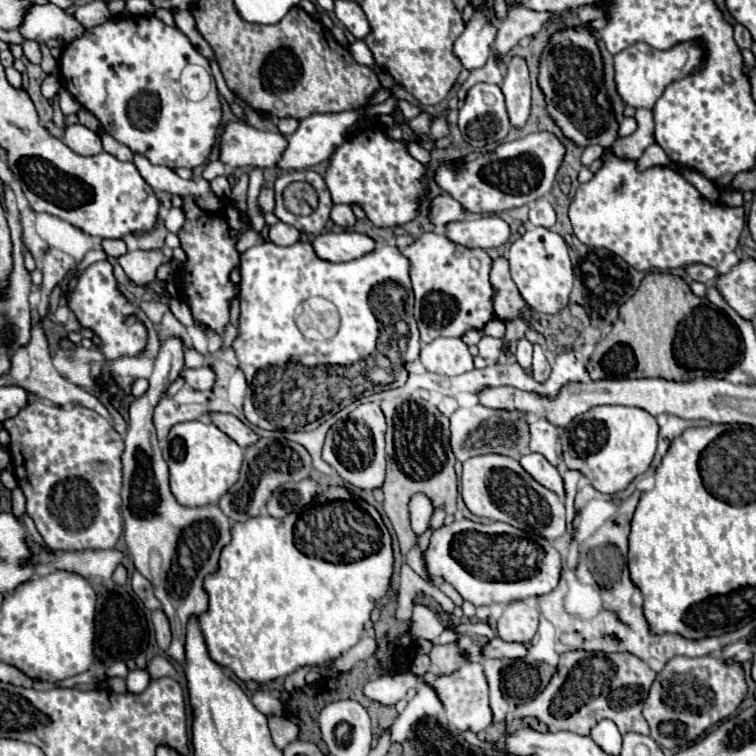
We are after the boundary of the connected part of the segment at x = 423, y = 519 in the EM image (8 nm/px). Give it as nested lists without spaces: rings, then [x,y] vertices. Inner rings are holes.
[[[414,495],[410,501],[410,521],[412,521],[412,529],[416,535],[422,535],[422,531],[428,527],[428,521],[432,517],[434,509],[428,497],[424,495]]]

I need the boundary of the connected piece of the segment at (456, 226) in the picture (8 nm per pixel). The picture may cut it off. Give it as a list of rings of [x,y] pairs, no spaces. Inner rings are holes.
[[[496,215],[482,219],[462,219],[446,225],[446,237],[464,247],[494,249],[510,239],[510,227]]]

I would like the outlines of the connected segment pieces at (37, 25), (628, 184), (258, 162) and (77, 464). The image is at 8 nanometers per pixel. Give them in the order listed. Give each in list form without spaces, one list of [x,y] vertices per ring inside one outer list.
[[[48,3],[34,5],[28,11],[24,25],[20,25],[20,33],[26,39],[36,39],[40,43],[46,43],[50,39],[64,39],[66,43],[70,43],[84,33],[84,27],[72,15],[66,15],[60,7]]]
[[[606,153],[600,171],[592,181],[580,185],[570,203],[570,221],[574,235],[590,247],[610,249],[614,255],[622,257],[630,267],[638,271],[648,269],[676,269],[694,263],[716,267],[726,253],[738,247],[740,233],[746,225],[744,207],[730,207],[724,203],[710,203],[690,185],[682,173],[668,167],[650,167],[640,171],[636,159],[622,159],[614,153]]]
[[[240,121],[226,125],[222,139],[220,139],[220,161],[230,167],[260,167],[260,169],[274,169],[278,161],[282,159],[282,153],[286,151],[286,135],[282,133],[270,133],[270,131],[258,131],[254,127],[248,127]]]
[[[32,397],[28,407],[8,419],[10,457],[26,495],[26,513],[54,551],[114,549],[122,535],[122,435],[108,419],[82,405],[52,405]]]

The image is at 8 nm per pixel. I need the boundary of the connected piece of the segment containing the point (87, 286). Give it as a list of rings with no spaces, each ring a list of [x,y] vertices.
[[[100,261],[94,263],[90,267],[86,267],[76,281],[74,289],[66,289],[64,291],[66,297],[66,305],[68,309],[76,315],[78,323],[84,329],[94,331],[94,335],[100,339],[98,351],[104,355],[104,359],[108,363],[118,361],[118,359],[126,359],[126,357],[138,357],[148,341],[148,331],[146,325],[138,319],[134,319],[132,323],[128,321],[128,317],[122,313],[122,307],[128,305],[130,301],[126,299],[126,295],[120,291],[118,281],[114,277],[114,269],[108,261]]]

